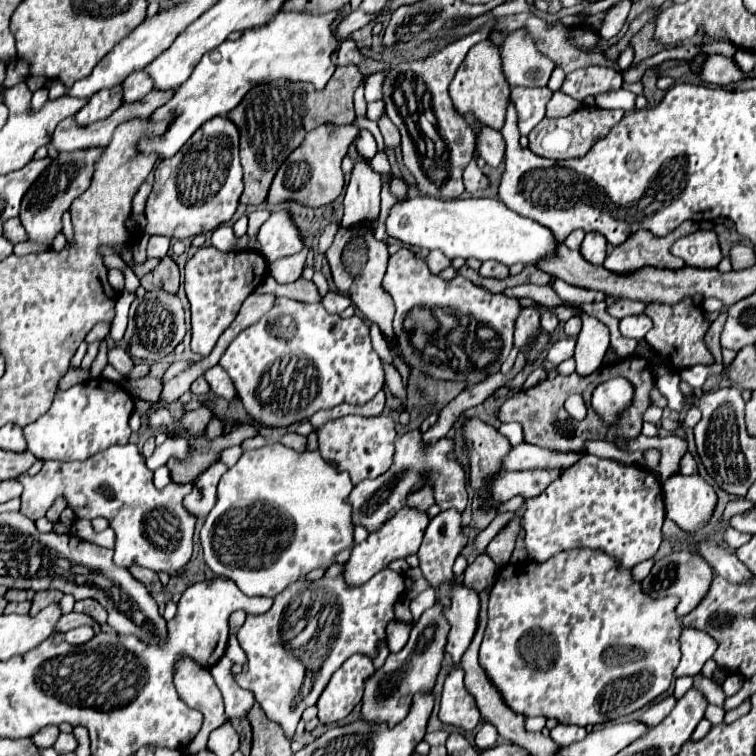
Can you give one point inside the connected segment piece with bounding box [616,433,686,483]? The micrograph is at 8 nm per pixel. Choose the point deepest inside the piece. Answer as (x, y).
(671, 447)

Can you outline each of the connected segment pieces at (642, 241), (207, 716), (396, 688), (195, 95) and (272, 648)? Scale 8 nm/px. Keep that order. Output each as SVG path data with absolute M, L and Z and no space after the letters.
M686 221L666 237L654 237L650 231L638 231L630 235L622 247L614 247L614 251L606 257L604 267L616 275L628 275L642 267L660 267L660 269L682 269L686 263L674 255L670 255L670 247L676 239L698 229L698 223Z
M192 659L178 661L174 683L176 683L178 695L184 699L184 703L188 707L198 709L204 715L202 729L198 731L194 743L188 747L189 753L194 755L194 751L206 749L210 733L228 721L228 717L224 713L222 695L214 683L210 671L198 667L198 663L194 663Z
M442 597L434 603L434 607L426 609L422 617L414 623L410 631L410 639L404 645L402 651L390 653L384 667L378 669L364 687L364 699L362 699L362 719L368 723L384 721L390 727L400 723L412 703L412 695L418 691L432 691L434 681L438 677L442 657L444 657L444 647L446 647L446 637L450 631L450 625L444 617L444 609L450 605L448 597Z
M280 11L272 23L256 29L246 29L240 39L224 41L214 51L206 53L202 61L196 65L194 73L182 83L174 97L154 111L152 119L164 119L176 115L174 123L168 127L164 137L144 139L140 143L142 153L158 153L162 159L172 157L180 147L200 129L202 123L216 115L226 115L232 111L242 97L258 83L268 83L274 79L286 81L306 81L312 83L316 89L324 89L326 81L332 77L336 65L332 63L332 55L338 51L340 41L332 33L332 25L338 17L338 11L312 15L312 13L294 13L294 11Z
M382 569L368 583L360 587L346 587L346 581L342 577L336 577L336 579L322 577L318 581L298 579L296 583L286 587L286 591L274 597L274 605L268 613L248 615L244 625L240 627L238 641L248 661L246 661L244 673L236 677L236 683L242 689L252 691L256 701L262 705L264 713L268 715L268 719L280 723L284 733L292 737L304 709L310 705L316 705L330 677L334 675L336 669L342 667L342 663L348 657L362 653L374 659L378 655L380 643L386 641L386 625L396 619L394 603L402 599L404 593L406 593L404 577L390 569Z

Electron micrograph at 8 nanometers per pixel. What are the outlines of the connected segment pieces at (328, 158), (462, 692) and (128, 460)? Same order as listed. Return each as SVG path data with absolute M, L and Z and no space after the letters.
M320 125L318 129L310 131L306 135L306 141L282 163L282 169L278 169L278 175L274 177L274 183L268 193L268 203L286 203L296 201L304 207L324 207L338 199L338 195L344 189L344 173L342 173L342 159L348 155L348 147L358 139L360 129L352 125L336 125L334 131L330 131L326 125Z
M460 667L452 669L446 677L438 717L442 723L462 727L468 731L472 731L482 721L474 697L464 687L464 671Z
M132 443L112 445L112 447L92 455L86 461L68 461L68 463L46 461L38 475L30 477L28 473L24 473L24 475L20 475L16 479L24 485L24 493L20 497L22 499L20 513L26 515L28 519L36 521L36 519L44 517L46 511L56 501L56 497L64 497L66 505L74 511L76 519L96 519L96 517L108 519L108 523L110 523L110 527L114 529L114 535L116 535L116 545L114 545L114 549L116 549L114 563L116 565L120 565L120 567L140 565L140 567L150 569L154 573L168 573L170 577L184 575L186 565L188 565L188 561L192 557L192 535L194 535L196 517L190 515L190 511L186 511L182 501L192 491L192 485L170 483L168 487L158 491L154 487L154 483L152 483L152 471L144 465L144 459L142 459L142 455L140 455L136 445L132 445Z

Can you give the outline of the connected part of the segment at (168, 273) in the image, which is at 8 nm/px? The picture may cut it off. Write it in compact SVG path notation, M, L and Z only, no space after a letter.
M164 255L158 267L140 279L140 285L146 291L150 291L152 287L166 287L170 293L176 293L180 286L179 267L168 255Z

